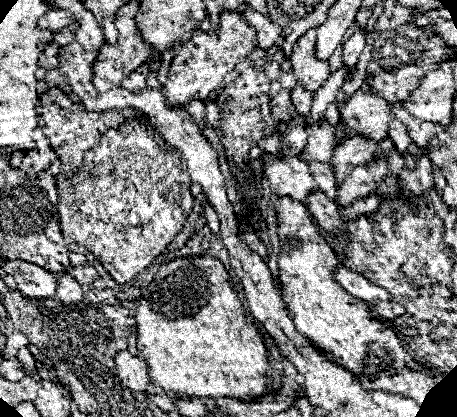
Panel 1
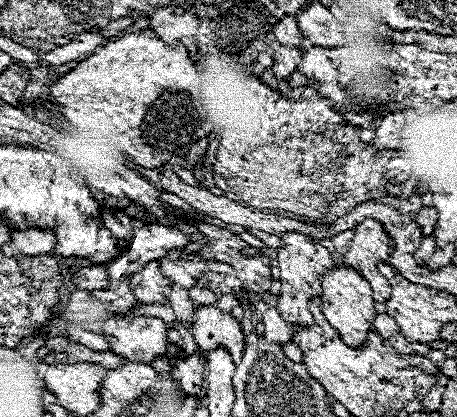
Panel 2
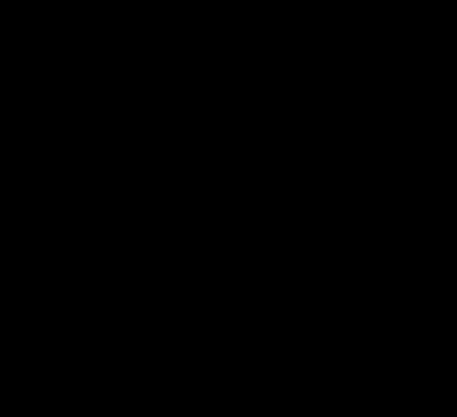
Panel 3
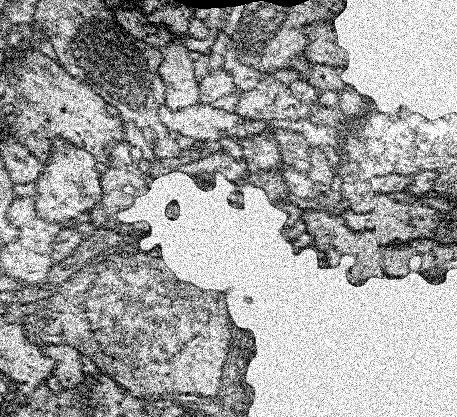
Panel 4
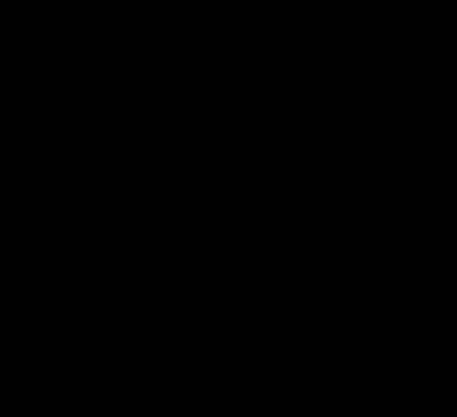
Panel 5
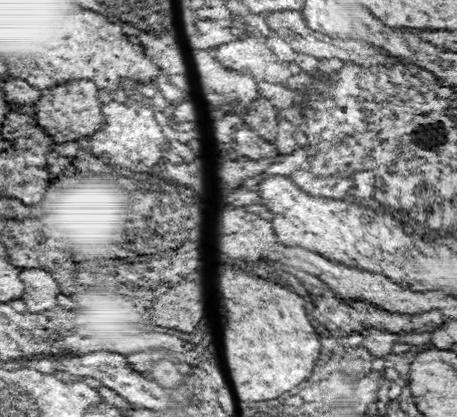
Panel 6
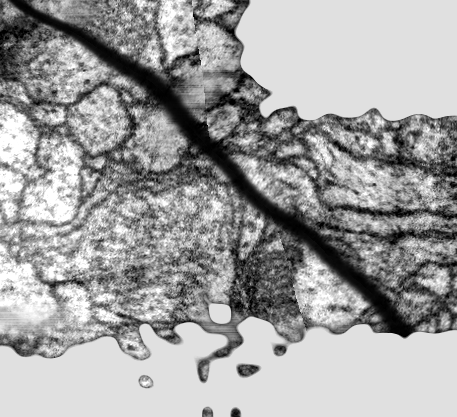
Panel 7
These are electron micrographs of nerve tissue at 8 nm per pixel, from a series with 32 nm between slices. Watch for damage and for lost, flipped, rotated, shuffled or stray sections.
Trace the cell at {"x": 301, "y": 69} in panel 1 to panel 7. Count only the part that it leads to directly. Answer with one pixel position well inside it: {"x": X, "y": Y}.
{"x": 212, "y": 50}

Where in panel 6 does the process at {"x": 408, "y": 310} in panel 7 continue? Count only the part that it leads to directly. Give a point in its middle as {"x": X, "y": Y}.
{"x": 356, "y": 362}

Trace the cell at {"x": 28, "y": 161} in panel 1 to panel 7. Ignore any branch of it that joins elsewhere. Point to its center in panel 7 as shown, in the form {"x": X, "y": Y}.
{"x": 75, "y": 299}

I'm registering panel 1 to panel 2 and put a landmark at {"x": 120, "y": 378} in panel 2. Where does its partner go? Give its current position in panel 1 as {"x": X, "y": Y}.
{"x": 401, "y": 89}

